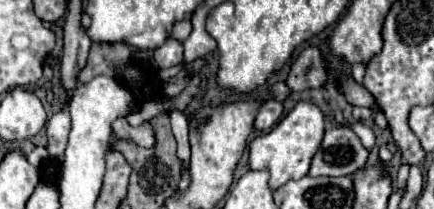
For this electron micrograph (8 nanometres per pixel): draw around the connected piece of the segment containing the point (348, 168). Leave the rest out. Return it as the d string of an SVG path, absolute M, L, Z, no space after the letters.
M330 125L312 159L308 175L352 175L358 169L364 169L366 161L368 151L362 147L358 135L350 127Z

